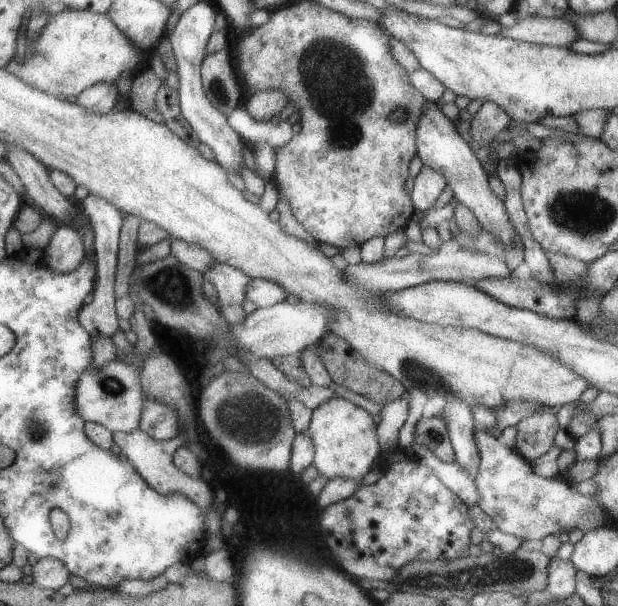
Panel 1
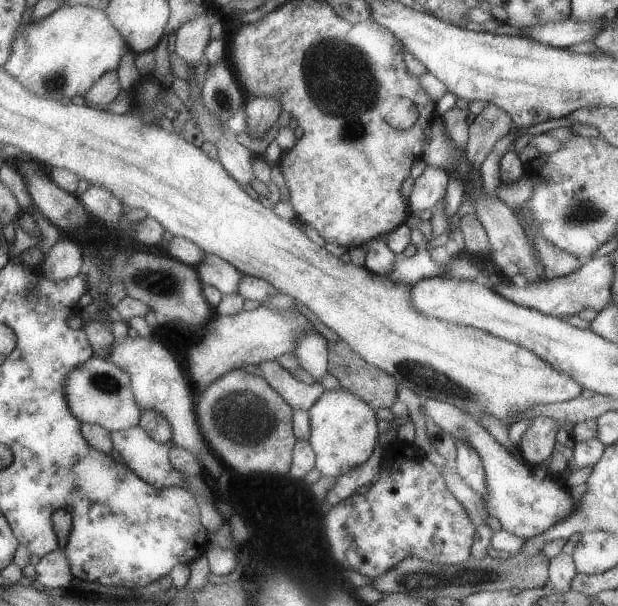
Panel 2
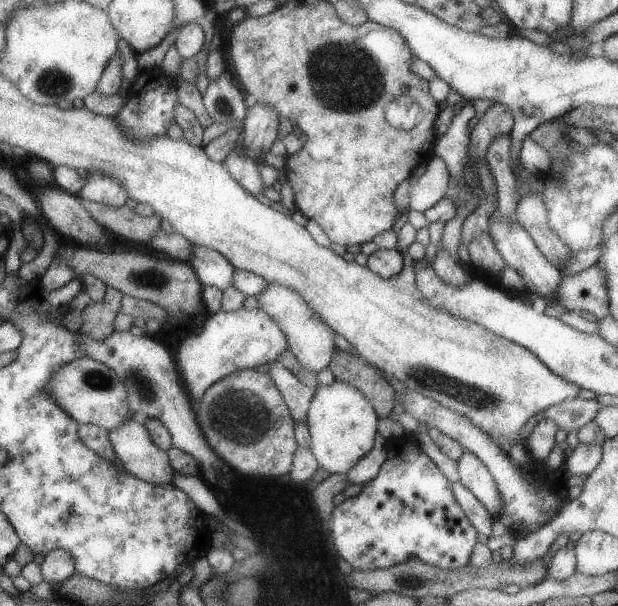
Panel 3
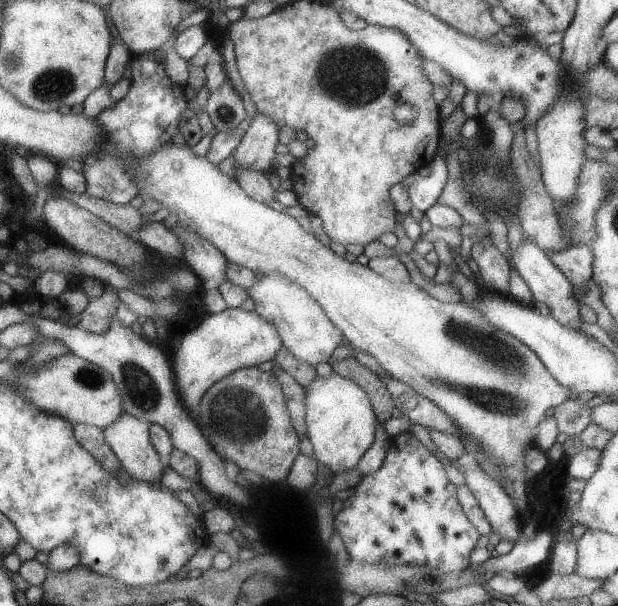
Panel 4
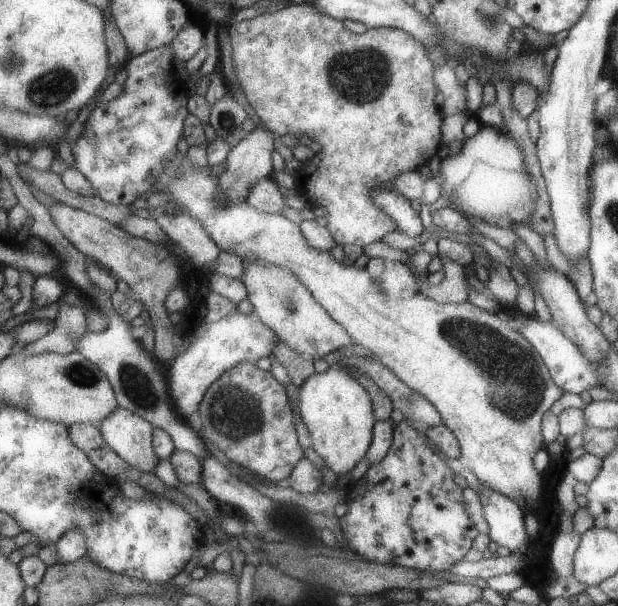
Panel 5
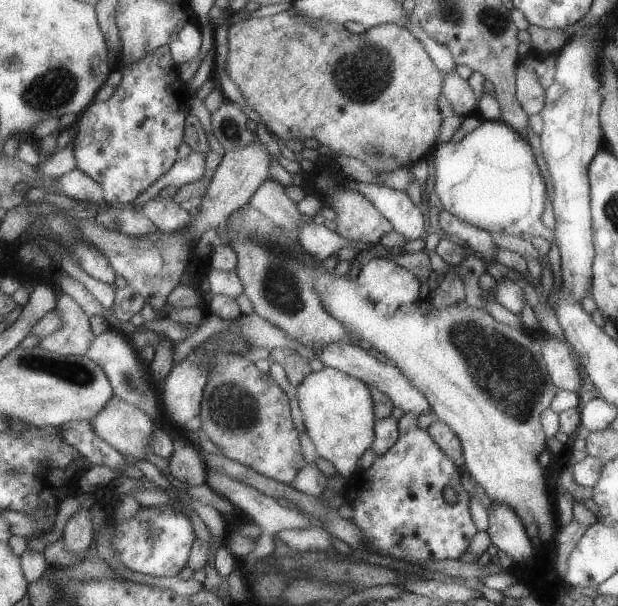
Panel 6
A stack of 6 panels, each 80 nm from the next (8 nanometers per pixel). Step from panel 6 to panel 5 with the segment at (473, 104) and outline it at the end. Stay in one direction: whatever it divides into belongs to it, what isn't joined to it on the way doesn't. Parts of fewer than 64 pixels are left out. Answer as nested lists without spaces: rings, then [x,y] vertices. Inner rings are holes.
[[[452,64],[434,66],[434,80],[437,90],[445,98],[445,102],[441,107],[442,114],[446,116],[468,113],[466,89],[456,77],[454,66]]]

